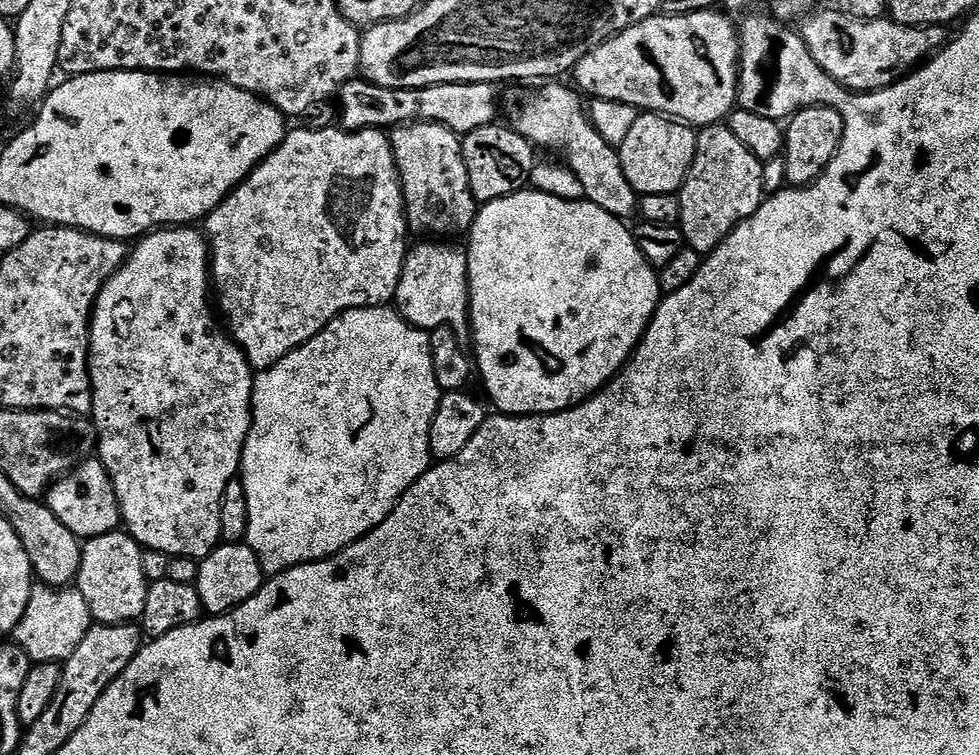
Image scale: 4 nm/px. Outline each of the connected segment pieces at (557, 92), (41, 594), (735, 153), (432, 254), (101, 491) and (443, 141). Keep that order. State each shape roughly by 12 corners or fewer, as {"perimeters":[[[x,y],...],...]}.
{"perimeters":[[[577,91],[521,98],[513,128],[563,152],[585,199],[615,217],[639,195]],[[33,587],[14,643],[60,664],[93,618],[75,587]],[[727,123],[696,132],[678,225],[713,252],[764,204],[764,164]],[[413,245],[394,306],[427,332],[457,331],[475,344],[467,249]],[[98,458],[61,476],[48,509],[75,536],[121,527],[112,480]],[[391,129],[408,230],[472,231],[478,205],[461,137]]]}

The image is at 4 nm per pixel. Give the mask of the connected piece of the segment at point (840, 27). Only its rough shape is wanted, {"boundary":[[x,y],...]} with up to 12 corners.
{"boundary":[[803,21],[804,45],[856,94],[897,84],[950,39],[943,24]]}

